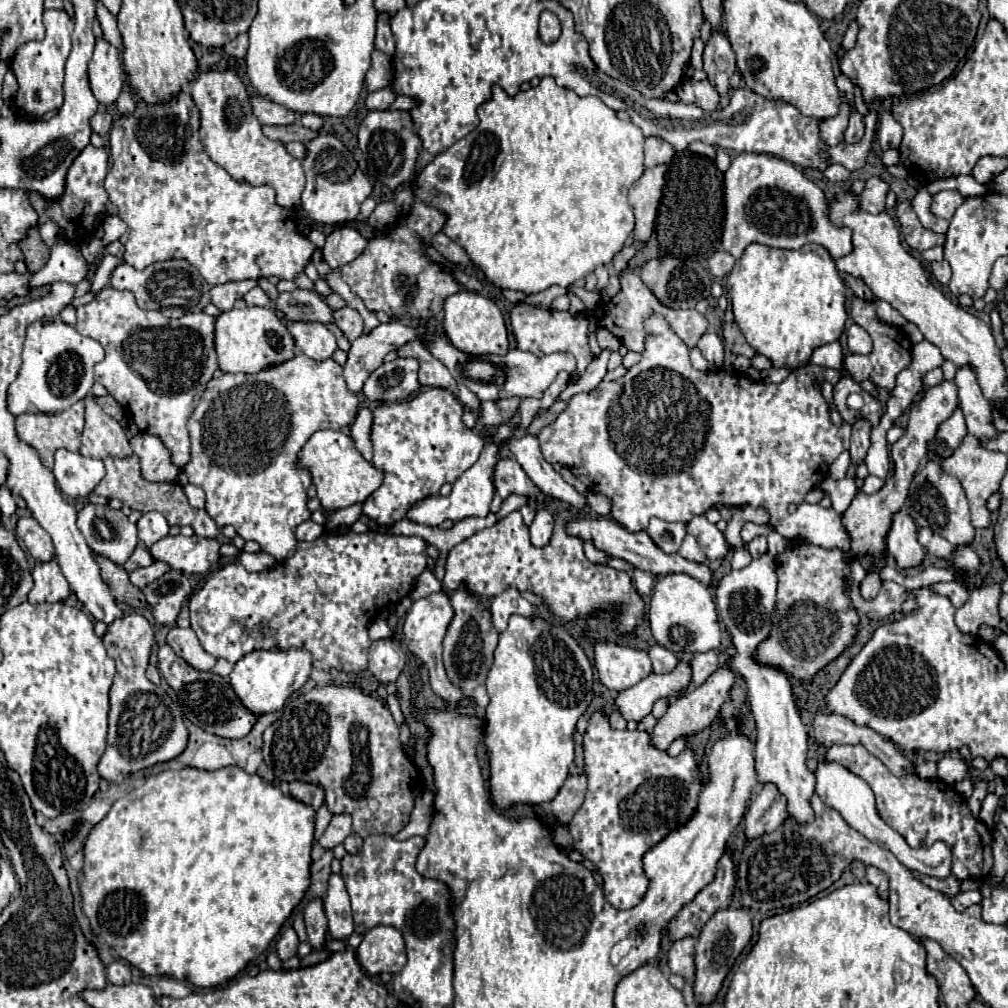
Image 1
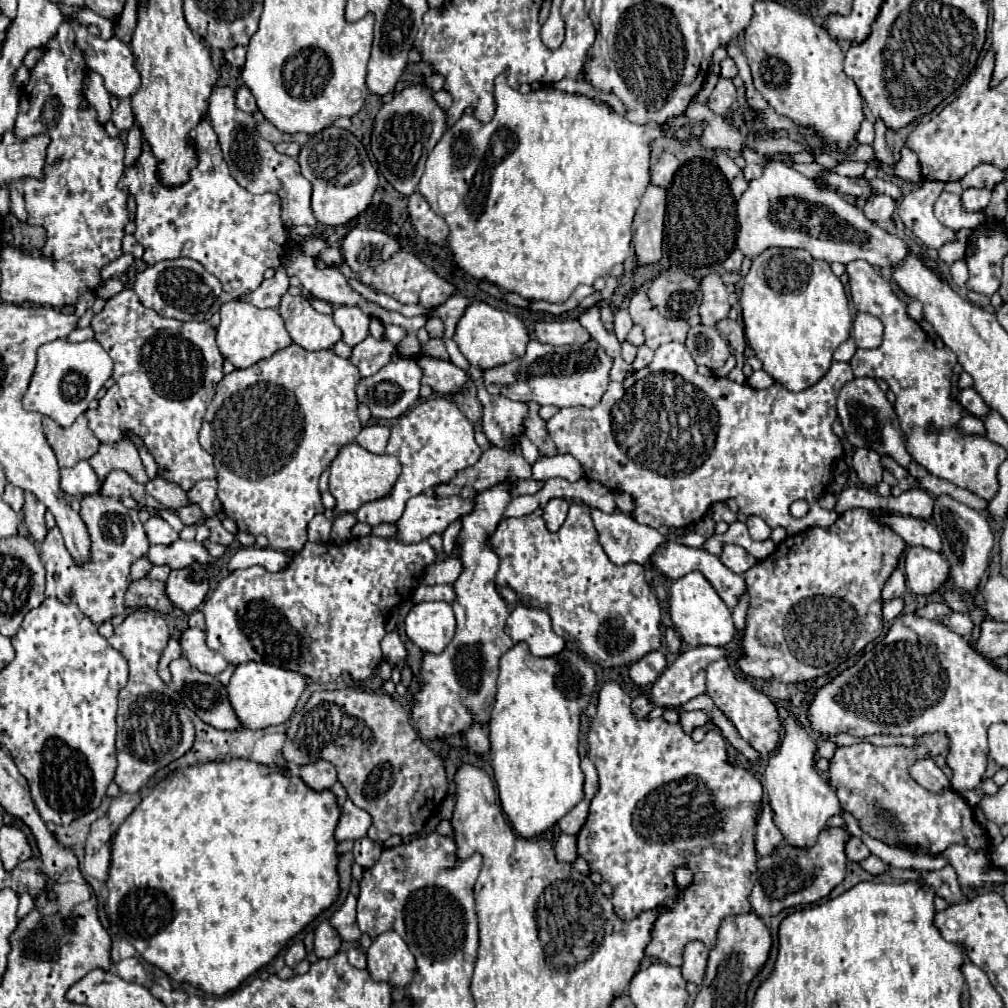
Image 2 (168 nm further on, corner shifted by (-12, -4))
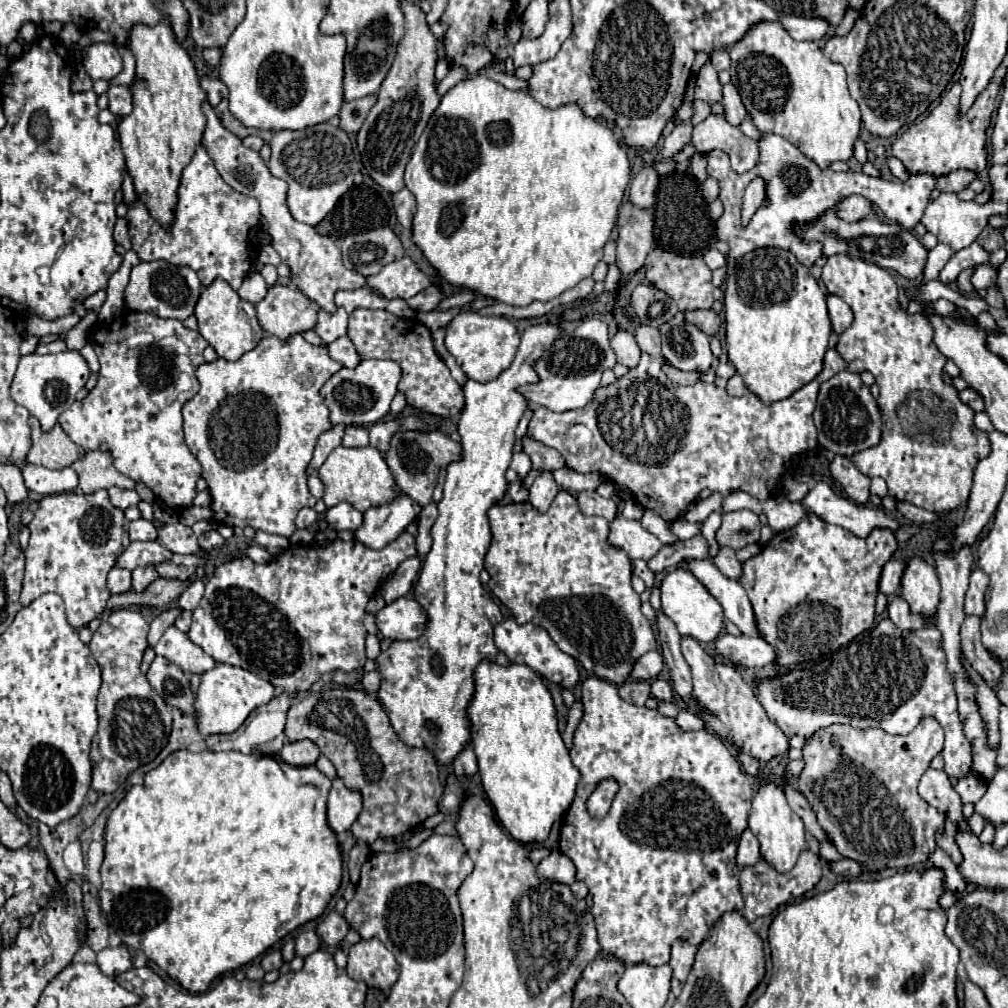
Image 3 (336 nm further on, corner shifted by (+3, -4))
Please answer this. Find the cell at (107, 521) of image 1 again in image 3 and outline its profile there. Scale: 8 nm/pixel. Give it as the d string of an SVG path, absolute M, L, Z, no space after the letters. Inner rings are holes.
M101 489L91 495L79 495L73 491L47 495L39 501L33 521L27 527L31 537L29 547L25 549L27 567L21 605L27 607L43 593L57 593L65 603L71 627L85 627L89 621L101 617L107 599L111 597L107 589L107 573L129 545L127 519L121 509L111 505L107 491Z

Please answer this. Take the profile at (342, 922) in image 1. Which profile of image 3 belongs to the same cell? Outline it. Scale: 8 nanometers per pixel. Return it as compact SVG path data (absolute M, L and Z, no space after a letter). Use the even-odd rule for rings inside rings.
M329 911L323 917L323 921L319 923L319 927L317 927L317 935L329 947L337 947L345 939L347 931L349 931L349 927L347 927L345 919L337 911Z

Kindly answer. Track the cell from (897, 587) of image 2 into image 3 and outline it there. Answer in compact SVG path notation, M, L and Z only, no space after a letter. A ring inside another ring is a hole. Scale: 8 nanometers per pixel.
M889 559L887 565L883 567L881 581L879 581L879 591L885 595L893 595L897 587L901 585L901 575L905 571L905 561L903 559Z

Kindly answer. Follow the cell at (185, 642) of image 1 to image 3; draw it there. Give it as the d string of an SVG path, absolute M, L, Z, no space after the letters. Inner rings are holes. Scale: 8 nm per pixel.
M171 625L163 633L159 643L155 645L155 653L169 659L177 667L181 667L185 673L201 675L215 667L215 661L201 647L191 643L187 633L179 631L175 625Z

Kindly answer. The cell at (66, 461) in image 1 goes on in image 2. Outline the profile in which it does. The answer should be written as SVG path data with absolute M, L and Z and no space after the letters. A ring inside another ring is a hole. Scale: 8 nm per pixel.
M78 461L74 467L64 467L60 475L60 489L68 495L86 497L100 491L102 481L88 461Z

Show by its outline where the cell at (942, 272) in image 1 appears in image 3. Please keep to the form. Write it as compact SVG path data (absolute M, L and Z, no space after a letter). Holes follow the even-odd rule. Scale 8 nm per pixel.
M975 241L975 243L971 243L969 247L957 251L957 253L945 263L945 267L941 269L939 279L949 285L949 283L953 283L953 281L957 279L957 275L959 275L963 269L975 267L975 265L981 265L981 263L989 263L987 251Z

